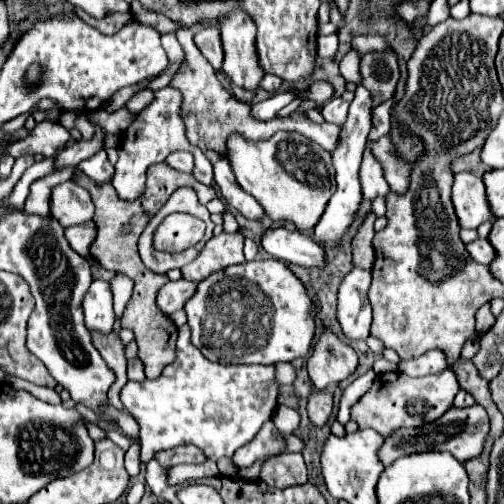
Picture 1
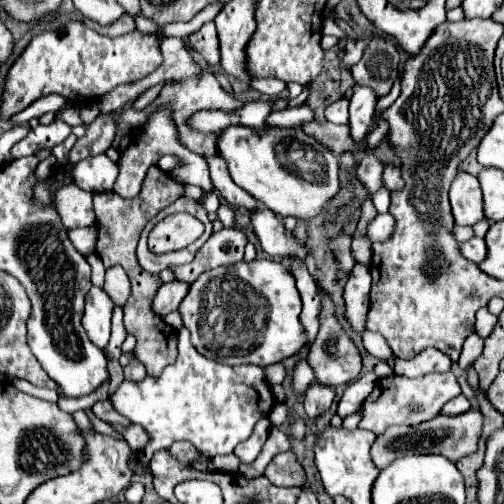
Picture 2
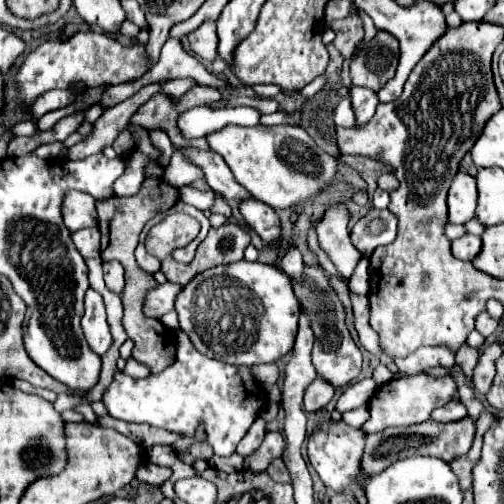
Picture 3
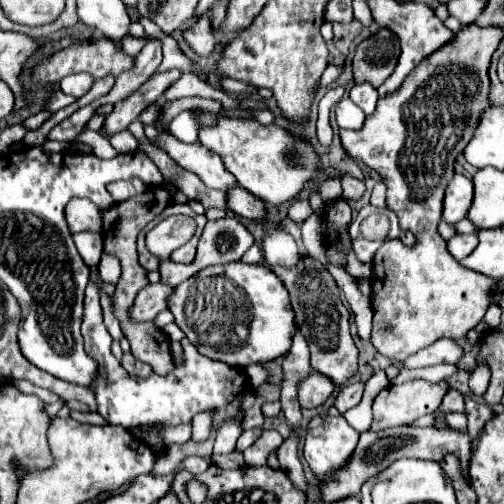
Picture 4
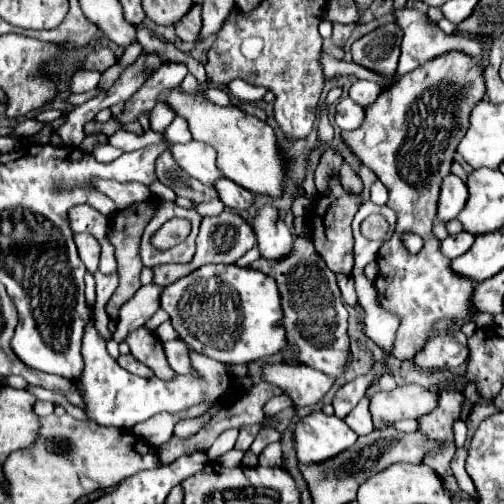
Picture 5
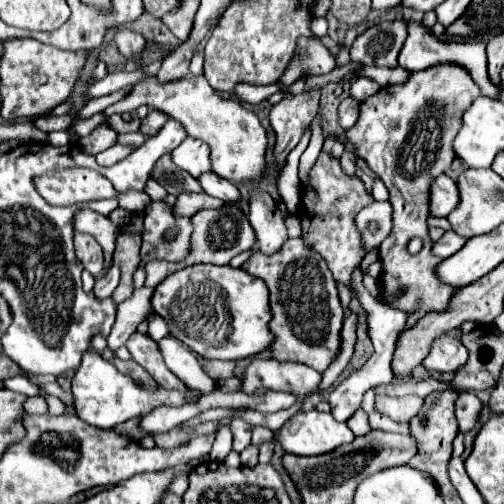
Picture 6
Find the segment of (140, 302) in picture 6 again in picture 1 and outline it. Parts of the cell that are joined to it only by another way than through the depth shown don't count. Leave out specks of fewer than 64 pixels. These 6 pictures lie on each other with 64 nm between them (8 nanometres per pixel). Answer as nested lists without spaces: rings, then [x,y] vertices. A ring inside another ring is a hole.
[[[178,280],[178,282],[170,282],[164,284],[164,288],[158,292],[158,306],[162,312],[166,312],[168,316],[174,314],[176,310],[182,310],[184,304],[194,296],[198,282],[192,280]]]

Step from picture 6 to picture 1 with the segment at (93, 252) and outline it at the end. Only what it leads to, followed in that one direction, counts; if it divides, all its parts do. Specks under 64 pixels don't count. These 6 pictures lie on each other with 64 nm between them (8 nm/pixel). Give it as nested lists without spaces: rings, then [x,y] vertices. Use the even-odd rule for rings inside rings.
[[[90,220],[86,224],[68,226],[68,228],[64,228],[64,236],[66,236],[68,244],[72,246],[72,250],[76,250],[80,256],[88,256],[88,248],[90,248],[92,240],[96,238],[96,224]]]

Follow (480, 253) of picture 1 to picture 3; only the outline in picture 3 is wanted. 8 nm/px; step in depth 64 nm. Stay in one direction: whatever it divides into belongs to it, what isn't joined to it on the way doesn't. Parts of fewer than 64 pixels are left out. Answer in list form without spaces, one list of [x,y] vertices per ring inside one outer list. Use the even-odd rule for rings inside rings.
[[[466,234],[452,242],[452,252],[456,252],[456,258],[460,260],[474,260],[480,254],[480,248],[482,248],[482,240],[472,234]]]

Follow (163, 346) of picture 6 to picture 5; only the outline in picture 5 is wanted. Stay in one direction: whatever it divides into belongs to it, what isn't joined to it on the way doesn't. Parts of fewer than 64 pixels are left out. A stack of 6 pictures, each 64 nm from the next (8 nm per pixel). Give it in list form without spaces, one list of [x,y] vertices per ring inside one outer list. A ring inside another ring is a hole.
[[[182,340],[166,342],[164,350],[174,372],[188,372],[188,346]]]

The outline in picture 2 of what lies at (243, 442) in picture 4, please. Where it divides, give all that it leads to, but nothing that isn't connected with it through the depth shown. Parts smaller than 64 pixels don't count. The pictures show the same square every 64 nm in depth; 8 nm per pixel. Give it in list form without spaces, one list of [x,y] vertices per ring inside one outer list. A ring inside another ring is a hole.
[[[264,418],[264,420],[260,420],[260,424],[256,424],[252,436],[234,450],[234,454],[240,458],[240,462],[250,464],[250,462],[254,462],[258,458],[264,442],[268,438],[268,432],[270,432],[270,420]]]

